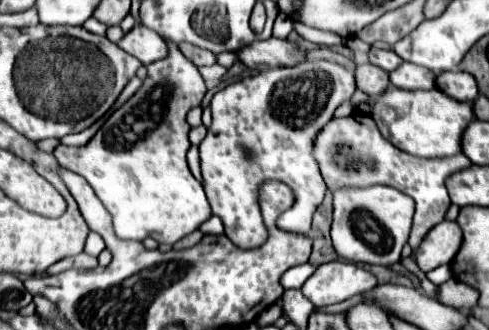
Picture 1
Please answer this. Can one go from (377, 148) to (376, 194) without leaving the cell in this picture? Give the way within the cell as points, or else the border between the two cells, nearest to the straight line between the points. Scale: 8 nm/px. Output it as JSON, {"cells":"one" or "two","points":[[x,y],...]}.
{"cells":"two","points":[[332,192],[343,187],[361,188],[379,184],[394,187],[401,191],[401,193],[412,197],[416,205],[416,211],[412,220],[408,243]]}

